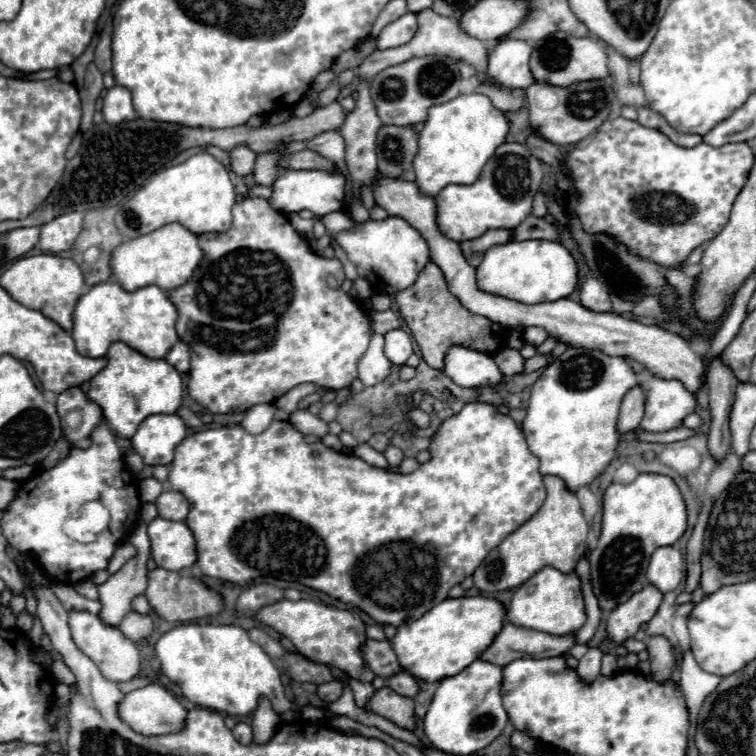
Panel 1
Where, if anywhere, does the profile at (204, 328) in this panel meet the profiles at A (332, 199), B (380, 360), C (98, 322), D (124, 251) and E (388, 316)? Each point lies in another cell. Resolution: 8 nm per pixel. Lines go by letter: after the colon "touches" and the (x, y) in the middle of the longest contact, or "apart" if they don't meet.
A: touches (275, 209)
B: touches (362, 354)
C: touches (177, 315)
D: touches (195, 267)
E: touches (370, 323)

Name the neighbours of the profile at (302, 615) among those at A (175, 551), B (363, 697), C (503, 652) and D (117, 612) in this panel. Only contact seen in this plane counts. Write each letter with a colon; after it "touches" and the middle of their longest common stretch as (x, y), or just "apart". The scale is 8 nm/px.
A: apart
B: touches (360, 680)
C: apart
D: apart

